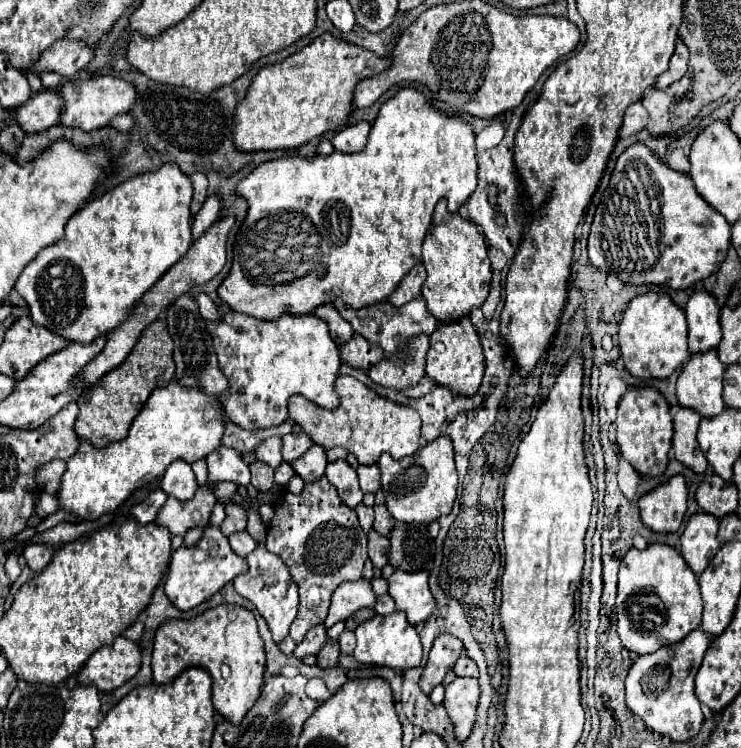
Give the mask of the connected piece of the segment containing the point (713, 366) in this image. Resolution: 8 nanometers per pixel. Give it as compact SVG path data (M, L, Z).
M717 351L691 355L677 379L677 399L681 407L697 411L701 417L715 417L725 409L723 403L723 363Z

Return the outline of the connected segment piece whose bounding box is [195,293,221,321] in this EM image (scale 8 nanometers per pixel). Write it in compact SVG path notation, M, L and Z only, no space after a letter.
M199 293L195 299L197 299L197 303L199 303L201 315L203 315L207 321L221 321L221 313L217 311L217 305L215 305L205 293Z

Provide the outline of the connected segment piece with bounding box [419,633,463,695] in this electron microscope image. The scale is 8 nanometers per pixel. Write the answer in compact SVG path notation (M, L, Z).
M441 633L433 641L433 647L429 651L429 659L427 659L425 671L419 681L421 691L429 695L441 683L441 679L447 675L447 671L455 665L457 657L461 653L463 653L463 643L449 633Z

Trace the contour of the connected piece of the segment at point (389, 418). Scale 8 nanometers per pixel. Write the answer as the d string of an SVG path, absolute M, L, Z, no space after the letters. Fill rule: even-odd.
M339 377L335 389L341 397L341 405L337 409L321 409L305 397L291 397L289 417L325 449L345 447L349 453L355 453L361 465L373 465L381 457L381 453L389 453L393 459L403 459L413 455L419 449L421 437L421 419L413 407L397 405L385 397L379 397L373 389L357 381L355 377Z

